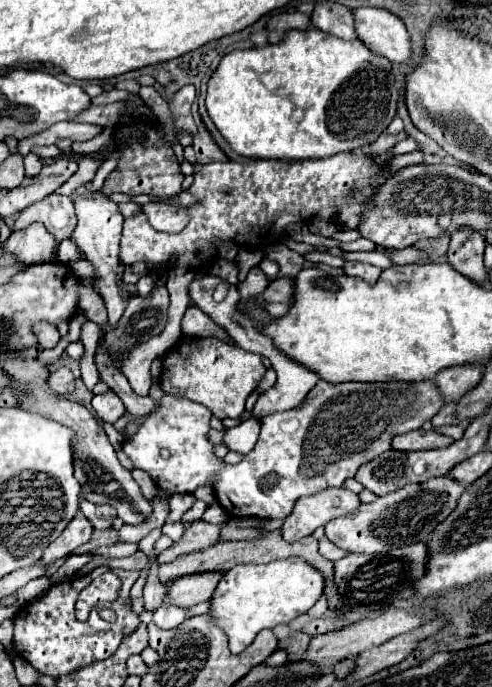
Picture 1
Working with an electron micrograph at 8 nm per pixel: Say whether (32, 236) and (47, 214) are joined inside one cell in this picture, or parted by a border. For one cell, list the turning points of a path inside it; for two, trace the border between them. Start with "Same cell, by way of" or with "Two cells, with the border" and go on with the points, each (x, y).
Two cells, with the border (14, 230), (20, 231), (33, 223), (41, 222), (45, 225), (46, 230), (49, 230), (50, 234), (54, 235), (57, 245)

